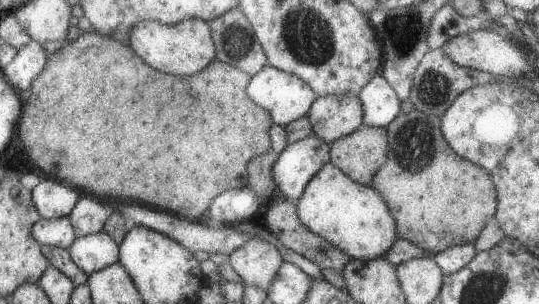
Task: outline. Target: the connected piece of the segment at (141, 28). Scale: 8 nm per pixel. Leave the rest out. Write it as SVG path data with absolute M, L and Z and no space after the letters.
M188 18L181 22L164 25L155 21L137 21L129 32L132 51L151 68L167 74L197 74L207 64L216 60L215 47L208 22Z

